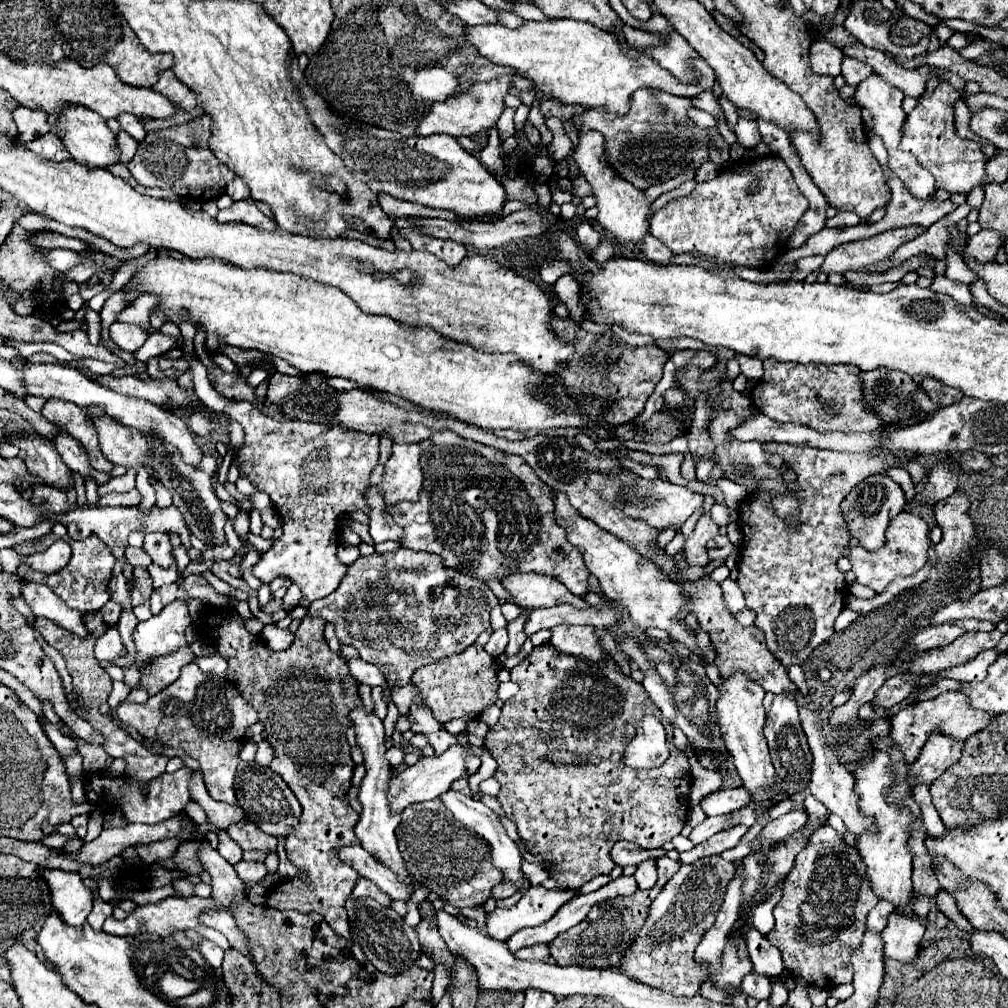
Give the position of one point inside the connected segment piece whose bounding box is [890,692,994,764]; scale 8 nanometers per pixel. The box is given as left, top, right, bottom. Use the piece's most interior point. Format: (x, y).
(949, 714)

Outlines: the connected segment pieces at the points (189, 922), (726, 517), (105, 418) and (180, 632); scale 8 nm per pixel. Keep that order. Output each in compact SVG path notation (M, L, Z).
M190 896L190 898L166 898L166 900L162 900L162 902L158 902L158 904L146 904L146 906L136 906L132 912L130 912L130 916L126 918L126 920L122 920L122 922L116 922L112 916L104 922L104 930L108 932L108 934L116 934L116 936L138 936L138 934L142 934L142 932L148 932L148 934L160 934L160 936L170 936L172 932L176 932L176 930L196 930L198 934L202 934L202 936L208 936L208 939L218 939L218 942L214 942L217 944L224 952L231 948L226 937L214 930L213 928L207 927L204 928L202 924L200 924L200 920L198 920L198 916L200 916L200 912L204 912L204 908L216 908L216 910L224 910L224 908L220 908L220 906L216 906L216 900L210 900L210 898L198 898L198 896Z
M715 503L710 509L712 520L718 522L721 526L727 526L730 523L730 515L733 509L728 508L726 505Z
M84 408L86 414L90 416L96 432L98 432L98 442L102 456L110 460L112 464L120 464L126 468L138 468L144 464L148 468L148 444L146 438L136 432L134 428L128 428L114 420L104 408Z
M174 600L174 602L168 604L160 614L156 614L156 616L152 616L150 620L140 622L140 624L136 626L136 630L134 630L134 634L132 634L132 640L134 640L134 644L136 644L136 656L134 656L132 664L130 664L128 668L124 668L124 680L122 680L122 682L128 686L128 690L138 688L140 678L142 678L142 672L140 672L142 664L148 664L150 660L160 658L160 656L168 656L168 654L176 652L178 648L182 648L184 644L188 644L186 638L184 638L184 630L186 630L190 624L192 624L192 618L190 618L190 614L188 614L188 606L186 606L182 600Z

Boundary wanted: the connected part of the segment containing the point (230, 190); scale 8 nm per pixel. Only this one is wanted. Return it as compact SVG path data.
M234 178L232 182L228 182L226 194L228 194L232 200L246 200L246 198L250 198L250 192L248 192L246 184L244 184L240 178Z

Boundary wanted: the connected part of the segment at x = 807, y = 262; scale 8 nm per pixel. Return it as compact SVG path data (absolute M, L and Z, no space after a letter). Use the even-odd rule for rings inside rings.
M810 256L810 258L802 258L802 260L798 262L798 266L796 266L794 280L790 280L790 282L800 282L800 280L804 280L810 272L818 270L818 268L822 266L822 262L824 262L824 256Z

